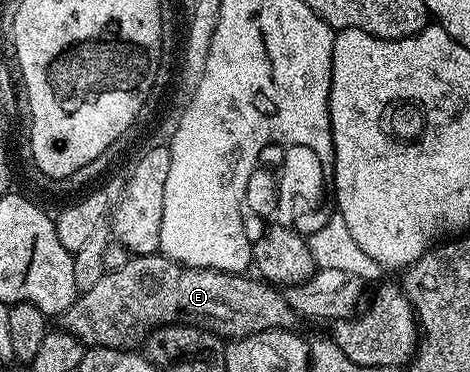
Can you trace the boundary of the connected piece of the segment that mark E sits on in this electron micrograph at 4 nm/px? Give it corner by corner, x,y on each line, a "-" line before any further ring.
161,253
136,255
124,269
107,271
92,289
81,292
60,316
60,323
87,348
108,349
137,348
154,328
168,323
201,327
216,337
223,335
226,341
268,329
293,328
296,316
287,296
275,286
246,277
233,271
185,267

